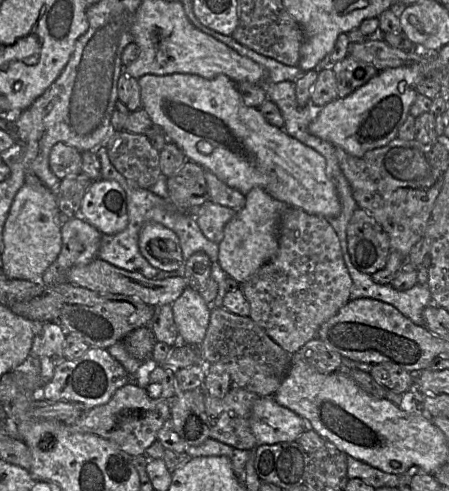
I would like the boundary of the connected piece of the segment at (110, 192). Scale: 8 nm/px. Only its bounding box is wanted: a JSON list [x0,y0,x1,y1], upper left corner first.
[79,181,129,234]

